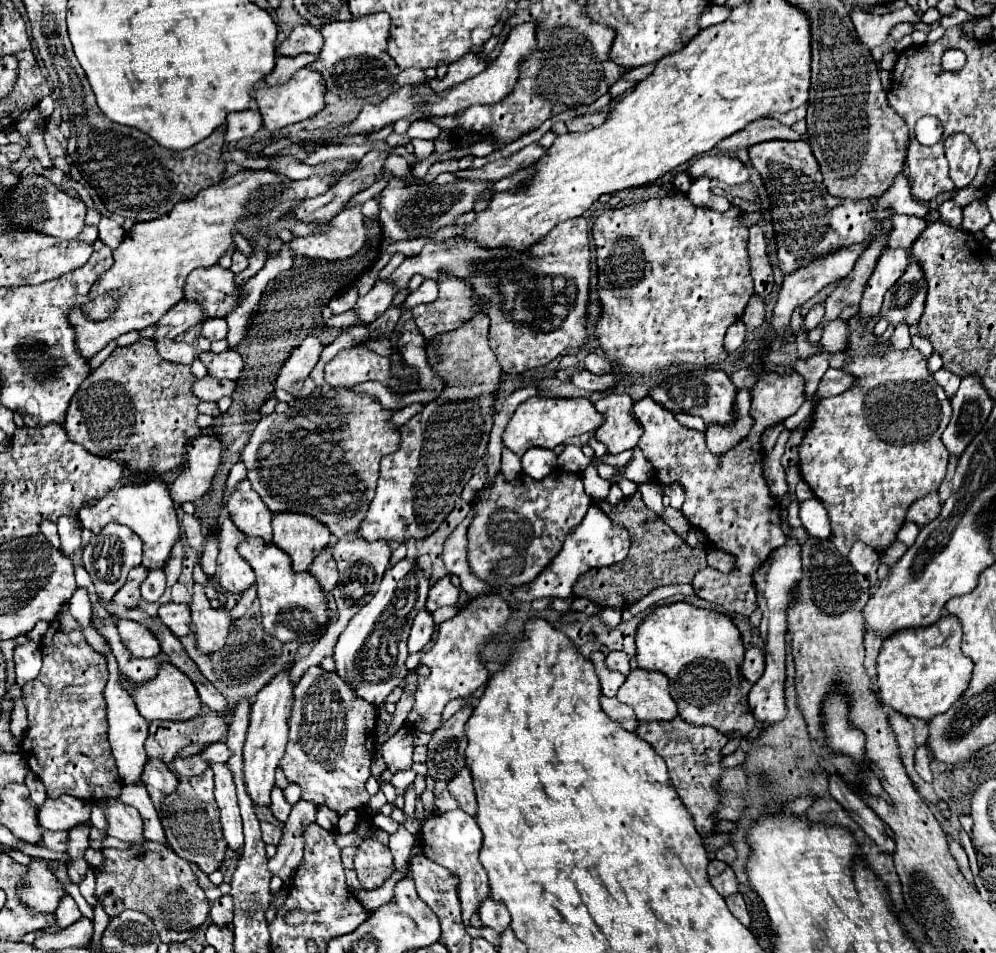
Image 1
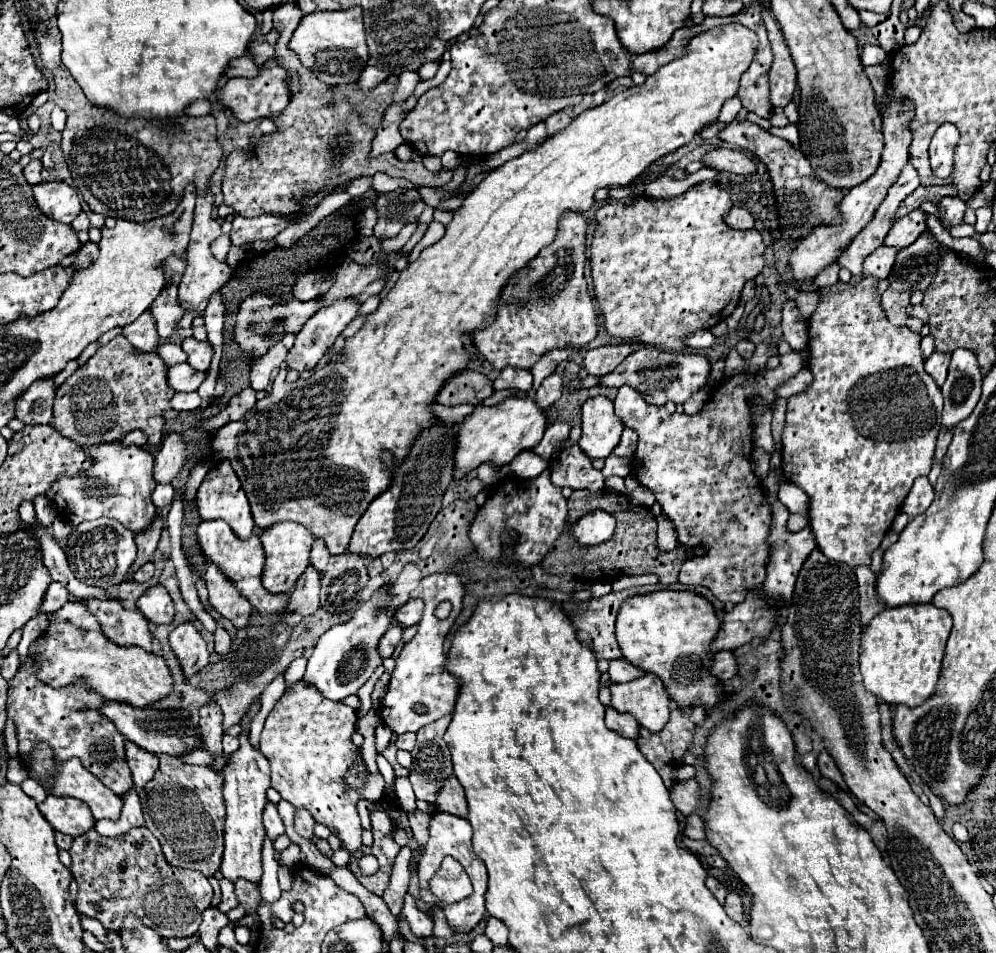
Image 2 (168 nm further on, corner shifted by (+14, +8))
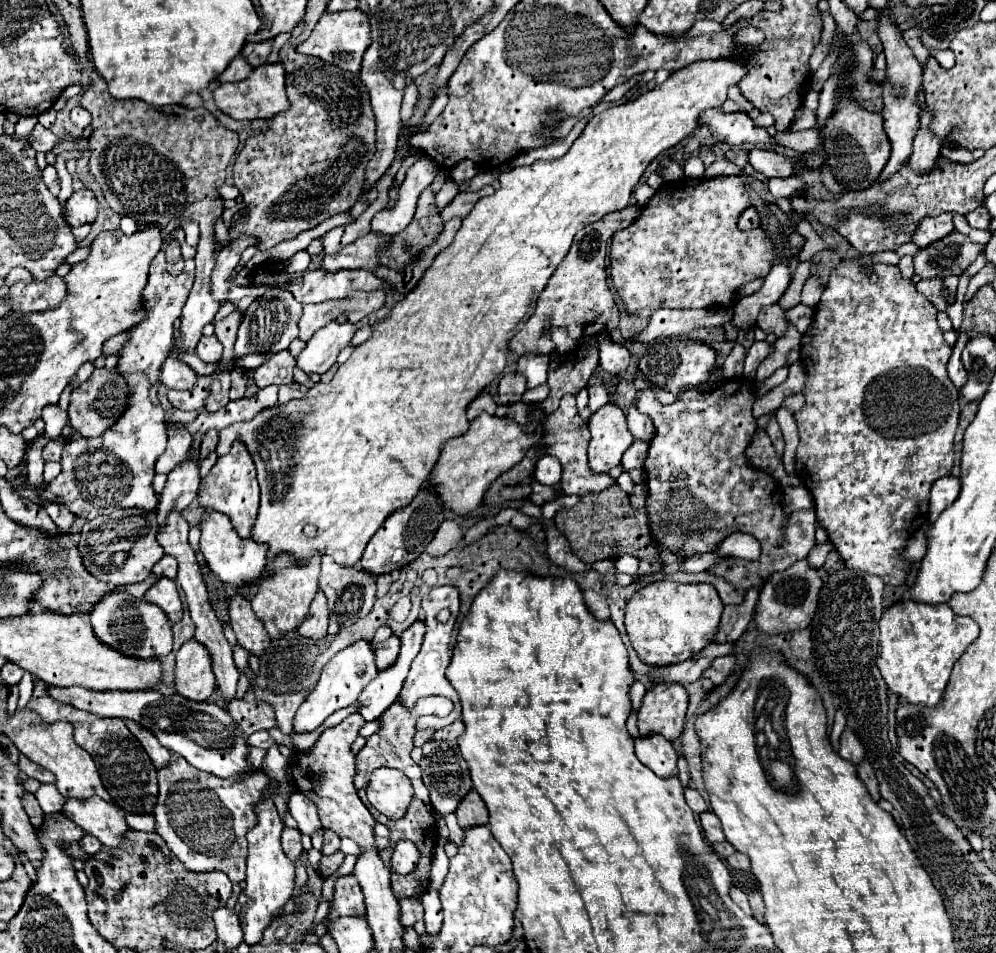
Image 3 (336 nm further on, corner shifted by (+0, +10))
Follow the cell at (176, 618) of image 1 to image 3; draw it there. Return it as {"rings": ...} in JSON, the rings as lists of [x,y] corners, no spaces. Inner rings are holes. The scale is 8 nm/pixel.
{"rings":[[[159,578],[159,582],[147,590],[143,600],[159,606],[171,622],[179,622],[183,618],[183,604],[177,592],[177,584],[171,578]]]}

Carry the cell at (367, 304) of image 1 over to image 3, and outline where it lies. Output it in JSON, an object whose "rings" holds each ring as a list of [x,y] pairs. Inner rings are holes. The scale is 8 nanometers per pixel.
{"rings":[[[331,322],[323,326],[319,332],[311,336],[305,350],[297,356],[297,366],[307,374],[323,374],[327,372],[335,360],[337,354],[351,342],[353,334],[357,330],[357,324],[353,322]]]}

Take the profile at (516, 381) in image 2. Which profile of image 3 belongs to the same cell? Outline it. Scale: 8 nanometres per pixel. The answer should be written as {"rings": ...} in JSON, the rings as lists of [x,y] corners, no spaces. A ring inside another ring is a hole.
{"rings":[[[523,354],[517,362],[517,372],[527,378],[527,388],[537,388],[547,382],[549,356],[539,354]]]}

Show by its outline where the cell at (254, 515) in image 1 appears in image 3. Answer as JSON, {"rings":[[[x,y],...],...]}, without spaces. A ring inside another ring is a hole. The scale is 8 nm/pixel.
{"rings":[[[235,442],[227,456],[217,458],[215,466],[211,468],[209,476],[203,482],[203,488],[199,492],[199,504],[205,510],[215,510],[215,512],[227,514],[231,518],[237,534],[241,538],[251,538],[251,528],[255,524],[257,510],[259,510],[259,486],[257,486],[257,478],[255,478],[255,464],[243,442]]]}

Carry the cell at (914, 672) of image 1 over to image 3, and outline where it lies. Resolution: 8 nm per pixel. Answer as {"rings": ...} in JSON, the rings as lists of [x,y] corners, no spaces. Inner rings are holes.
{"rings":[[[903,600],[887,608],[879,620],[879,660],[883,680],[889,690],[911,704],[935,706],[949,682],[949,674],[959,656],[979,636],[979,628],[967,616],[955,614],[949,604],[921,604]]]}

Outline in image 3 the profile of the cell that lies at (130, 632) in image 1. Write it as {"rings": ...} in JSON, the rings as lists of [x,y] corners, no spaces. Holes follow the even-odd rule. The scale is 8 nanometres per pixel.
{"rings":[[[115,590],[103,600],[99,600],[91,610],[91,626],[99,640],[113,646],[125,656],[139,656],[139,658],[163,658],[171,652],[173,634],[165,612],[149,602],[133,600],[127,590]]]}

